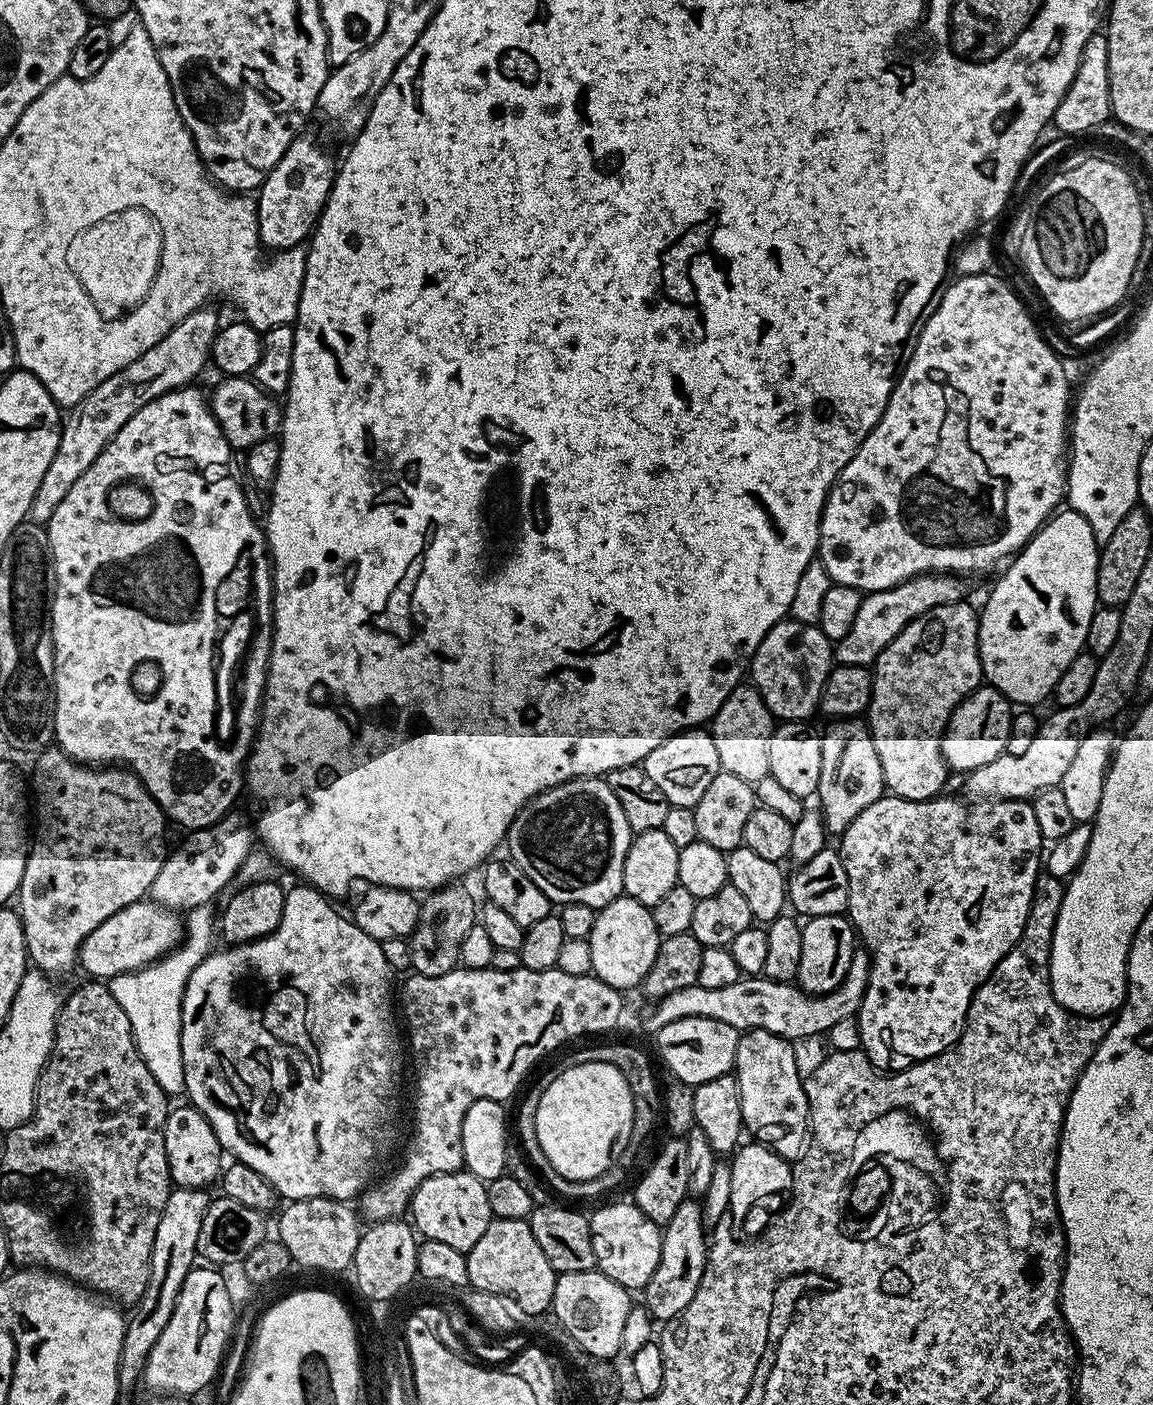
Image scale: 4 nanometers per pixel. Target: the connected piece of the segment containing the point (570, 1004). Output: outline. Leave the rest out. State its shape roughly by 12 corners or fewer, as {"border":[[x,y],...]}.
{"border":[[465,968],[398,988],[416,1071],[404,1161],[368,1222],[464,1168],[462,1122],[559,1044],[608,1032],[595,974]]}

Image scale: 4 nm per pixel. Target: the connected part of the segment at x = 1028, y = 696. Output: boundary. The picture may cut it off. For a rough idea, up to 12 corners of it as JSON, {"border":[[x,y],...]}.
{"border":[[1060,510],[978,612],[983,679],[1016,706],[1085,651],[1100,548]]}

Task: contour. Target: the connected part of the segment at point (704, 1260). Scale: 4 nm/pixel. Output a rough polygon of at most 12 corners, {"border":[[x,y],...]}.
{"border":[[701,1205],[663,1227],[642,1289],[653,1321],[690,1306],[710,1259]]}

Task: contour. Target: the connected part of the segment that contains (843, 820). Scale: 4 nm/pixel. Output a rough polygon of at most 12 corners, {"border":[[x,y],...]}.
{"border":[[836,718],[820,738],[816,796],[839,834],[886,789],[860,718]]}

